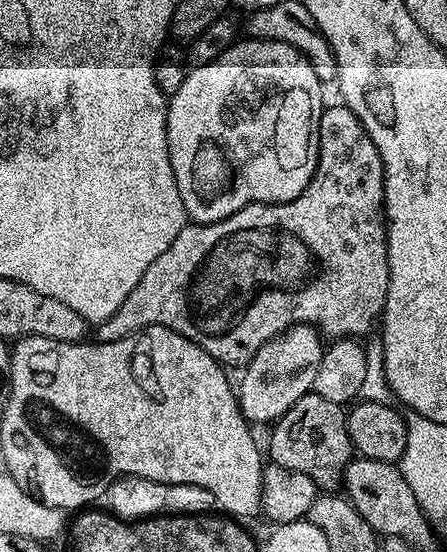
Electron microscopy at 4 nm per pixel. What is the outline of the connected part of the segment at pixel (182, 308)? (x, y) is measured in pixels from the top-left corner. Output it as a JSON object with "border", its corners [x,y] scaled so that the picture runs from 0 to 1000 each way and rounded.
{"border":[[[772,188],[756,192],[732,190],[720,210],[720,255],[711,261],[711,310],[702,315],[702,324],[689,333],[685,346],[658,366],[615,366],[597,370],[593,366],[566,366],[559,373],[537,377],[517,395],[503,395],[490,402],[445,402],[441,406],[418,406],[385,435],[385,442],[365,460],[349,464],[340,478],[331,478],[331,493],[313,500],[313,514],[286,529],[277,551],[260,558],[255,571],[237,583],[217,585],[217,618],[248,620],[284,612],[291,605],[304,605],[313,598],[327,598],[336,591],[365,591],[421,616],[430,616],[465,645],[474,645],[499,665],[532,663],[548,665],[550,658],[591,630],[600,616],[609,616],[620,605],[631,605],[649,591],[660,587],[691,587],[705,594],[716,594],[718,603],[738,616],[763,616],[770,612],[808,614],[808,605],[819,605],[828,596],[839,596],[841,585],[852,578],[855,565],[864,558],[864,538],[868,536],[868,514],[872,513],[872,487],[868,486],[868,449],[864,447],[864,306],[855,301],[855,284],[832,261],[832,246],[805,225],[805,217],[785,203]]]}

